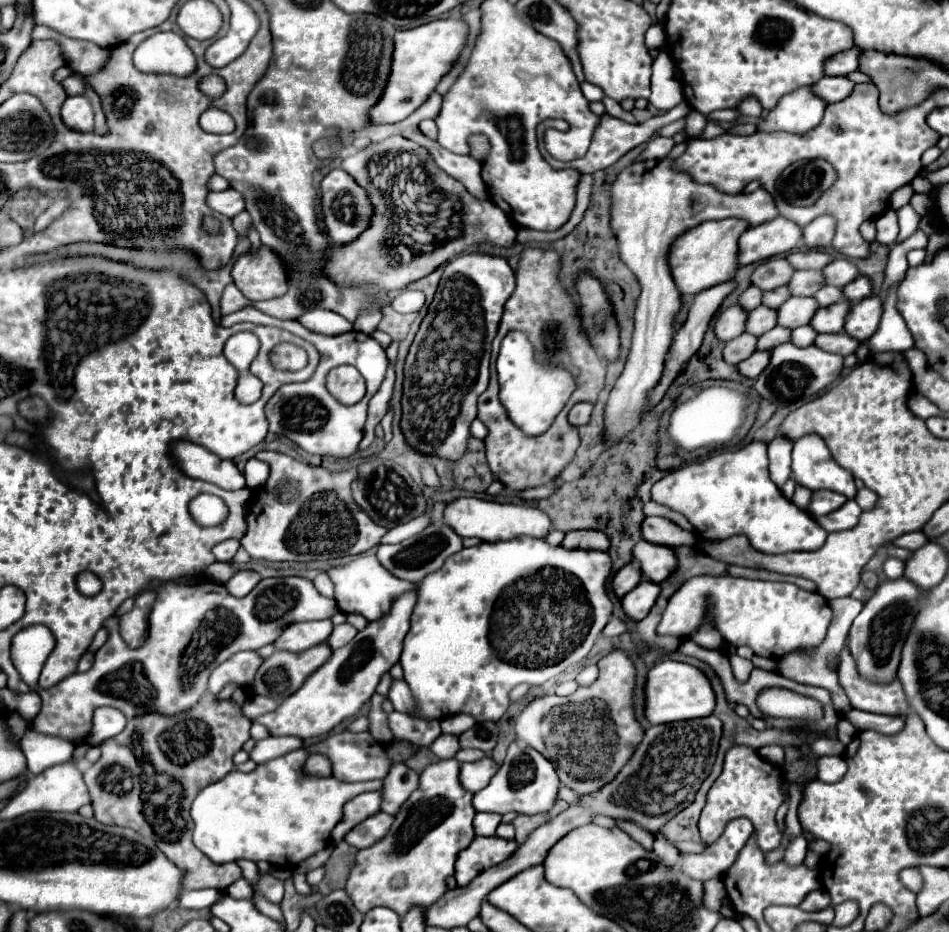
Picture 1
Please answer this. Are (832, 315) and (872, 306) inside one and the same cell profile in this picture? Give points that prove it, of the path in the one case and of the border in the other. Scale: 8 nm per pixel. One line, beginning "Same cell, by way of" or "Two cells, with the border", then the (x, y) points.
Two cells, with the border (843, 330), (844, 323), (846, 322), (848, 313), (851, 311), (851, 308), (853, 307), (853, 303)

